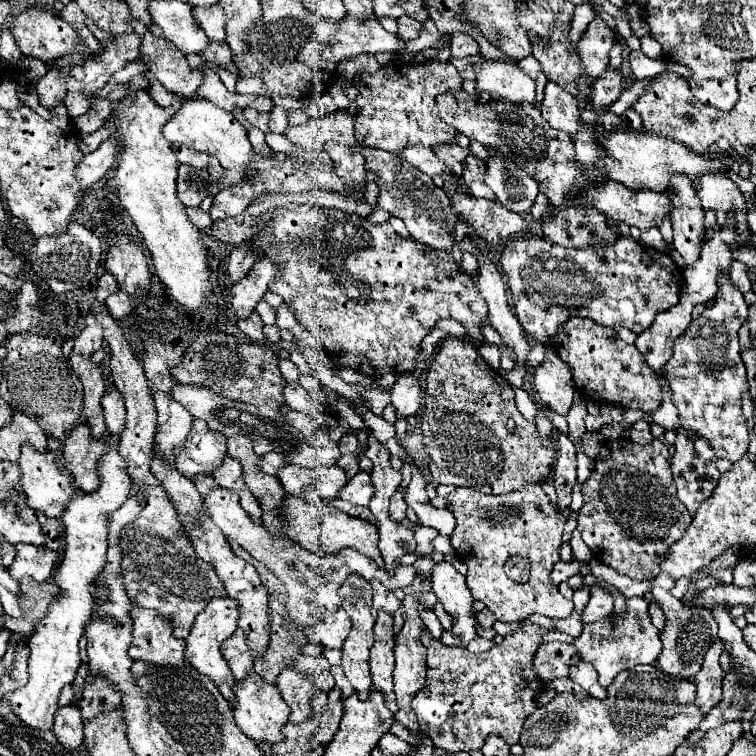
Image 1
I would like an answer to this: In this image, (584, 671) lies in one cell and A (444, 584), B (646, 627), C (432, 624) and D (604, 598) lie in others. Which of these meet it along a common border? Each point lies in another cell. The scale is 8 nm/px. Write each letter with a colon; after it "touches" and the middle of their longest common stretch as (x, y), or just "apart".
A: apart
B: touches (596, 672)
C: apart
D: apart

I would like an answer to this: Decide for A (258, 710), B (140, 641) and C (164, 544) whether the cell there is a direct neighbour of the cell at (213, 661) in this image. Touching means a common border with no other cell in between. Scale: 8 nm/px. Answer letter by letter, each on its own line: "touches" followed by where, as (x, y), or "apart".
A: touches (232, 692)
B: touches (184, 652)
C: touches (201, 611)

